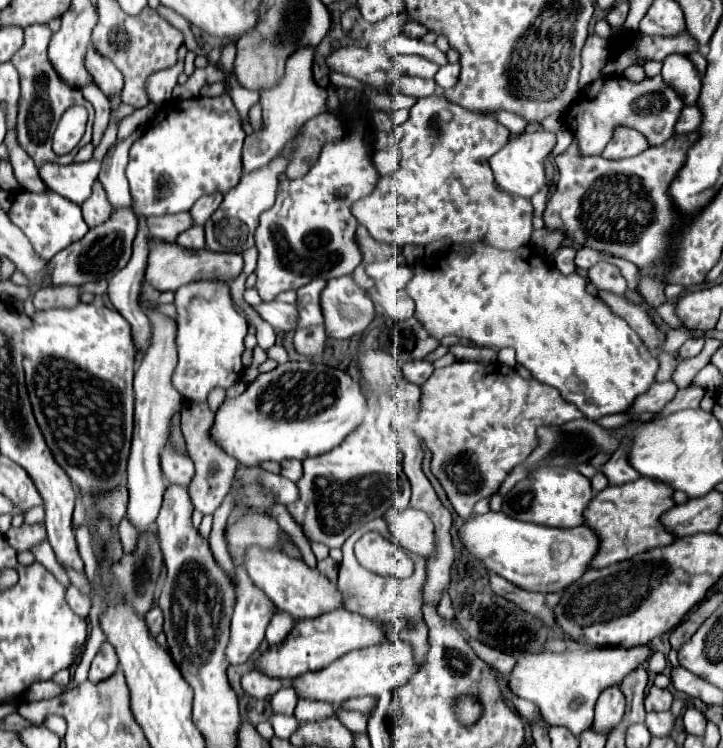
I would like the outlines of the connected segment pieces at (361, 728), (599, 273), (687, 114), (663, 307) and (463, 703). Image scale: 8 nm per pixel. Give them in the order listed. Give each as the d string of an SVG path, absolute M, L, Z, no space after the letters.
M336 708L336 718L352 732L366 732L368 714L362 714L356 710L346 710L346 708Z
M598 262L588 270L588 280L596 286L596 290L606 290L612 294L624 294L626 288L626 280L622 278L618 266L608 264L608 262Z
M694 104L694 106L686 106L682 110L682 116L676 124L676 134L688 134L688 132L694 132L698 130L698 126L702 124L702 112L700 108Z
M664 302L656 308L658 316L670 326L670 328L678 328L678 330L684 330L684 326L680 326L678 318L676 318L676 312L674 312L674 302Z
M462 696L456 704L456 718L464 726L472 726L482 716L482 702L476 696Z

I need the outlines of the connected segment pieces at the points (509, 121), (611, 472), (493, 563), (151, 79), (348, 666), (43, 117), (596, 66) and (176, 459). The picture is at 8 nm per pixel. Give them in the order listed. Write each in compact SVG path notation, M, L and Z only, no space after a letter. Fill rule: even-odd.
M496 112L494 118L496 118L500 124L504 124L512 134L522 134L526 128L530 128L528 122L524 122L520 116L516 116L516 114L512 114L512 112Z
M626 450L614 452L598 470L606 476L610 486L618 486L618 484L626 484L626 482L634 482L638 478L638 472L634 468L630 468L628 460L626 460Z
M504 512L472 514L460 528L458 538L464 550L474 556L488 572L494 572L508 582L532 592L560 592L586 570L598 552L598 536L586 526L576 528L544 528L512 520Z
M178 62L168 70L160 70L160 72L154 72L154 76L148 76L146 94L148 94L150 104L160 108L160 106L164 106L166 100L172 98L172 88L176 86L176 78L182 70L184 70L184 64Z
M388 642L388 644L368 646L356 652L348 652L340 656L340 660L334 660L328 668L322 668L320 672L306 672L306 676L298 676L292 680L292 688L296 690L298 698L320 700L340 706L350 698L378 696L378 690L392 692L394 688L406 684L414 676L414 672L418 672L418 666L414 664L412 646L402 642Z
M36 24L36 26L28 26L24 30L24 46L12 56L12 64L20 74L20 106L18 106L18 142L20 146L34 158L36 166L44 164L44 162L56 162L56 164L70 164L78 152L78 148L82 148L84 144L88 144L92 140L92 104L88 104L88 100L84 100L84 96L80 94L78 88L68 88L68 84L64 84L64 80L60 80L60 76L56 76L50 60L48 60L48 42L52 38L52 32L48 26ZM80 104L86 106L88 110L88 124L86 124L86 132L80 140L80 144L64 156L54 154L52 150L52 134L54 128L60 120L60 116L66 112L66 108Z
M592 34L582 48L582 72L580 72L580 88L586 88L590 82L602 76L602 68L608 60L608 42L596 34Z
M166 448L162 452L162 472L168 484L188 486L194 476L194 464L190 456L184 456L172 448Z

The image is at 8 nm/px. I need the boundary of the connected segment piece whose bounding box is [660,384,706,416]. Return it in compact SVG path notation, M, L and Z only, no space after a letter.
M690 384L684 390L678 390L676 398L660 412L660 416L668 416L668 414L674 414L678 410L686 410L686 408L700 406L700 400L704 398L704 392L706 390L702 386L696 386L696 384Z

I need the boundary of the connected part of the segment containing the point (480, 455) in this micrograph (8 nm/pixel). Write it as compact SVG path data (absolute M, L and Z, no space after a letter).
M454 362L446 368L434 370L434 374L420 386L420 412L418 420L412 422L412 432L424 440L428 450L432 452L430 470L442 484L452 508L460 518L468 518L478 500L490 498L498 492L500 484L508 476L508 472L528 458L532 448L536 446L536 428L542 424L562 424L582 414L578 408L562 400L556 388L540 384L538 380L522 378L514 368L492 362Z

